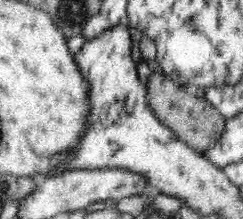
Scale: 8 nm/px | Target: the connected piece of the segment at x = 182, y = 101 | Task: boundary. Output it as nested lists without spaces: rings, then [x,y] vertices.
[[[153,74],[147,86],[149,103],[157,118],[168,126],[183,142],[191,148],[202,153],[210,149],[214,143],[222,137],[222,131],[226,127],[226,118],[217,111],[207,100],[201,100],[187,94],[187,90],[179,83],[175,84],[169,77],[163,74]]]

